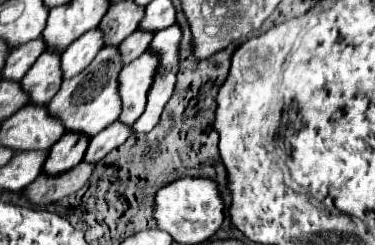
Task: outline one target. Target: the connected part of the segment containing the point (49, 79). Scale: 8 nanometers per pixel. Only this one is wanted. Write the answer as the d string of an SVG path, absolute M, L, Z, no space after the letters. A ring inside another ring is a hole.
M44 52L20 80L22 90L30 96L30 104L40 104L40 106L48 104L48 98L56 94L60 84L62 84L60 56L48 52Z

